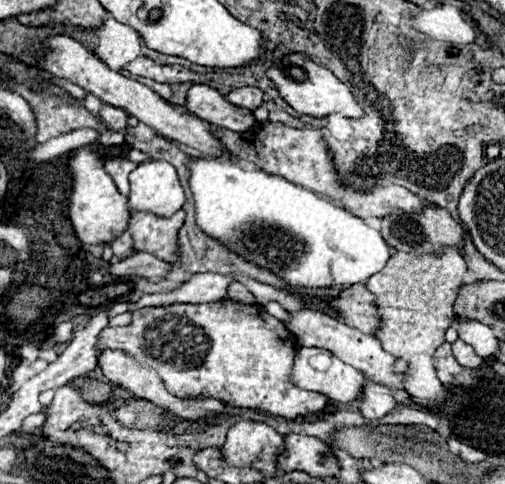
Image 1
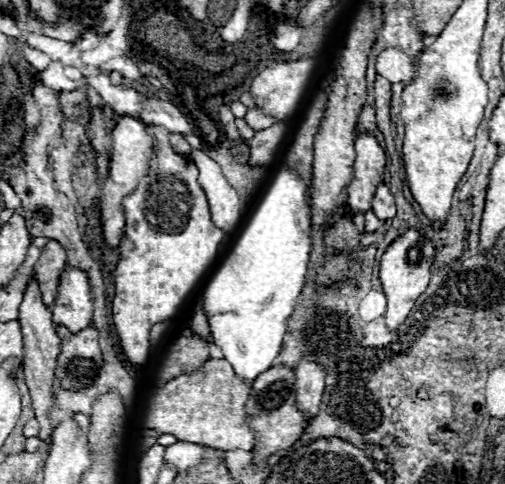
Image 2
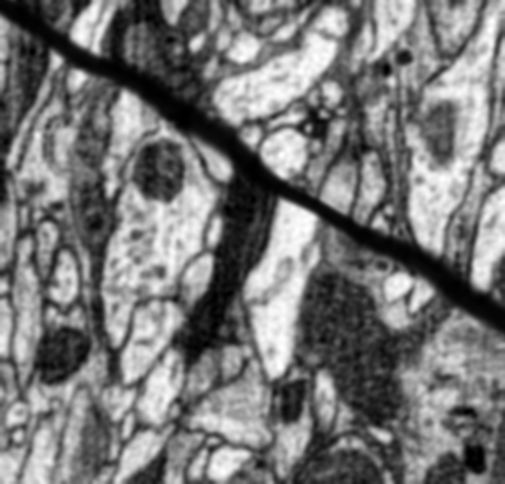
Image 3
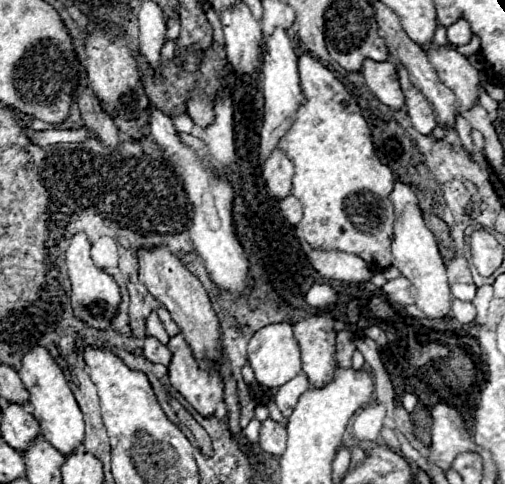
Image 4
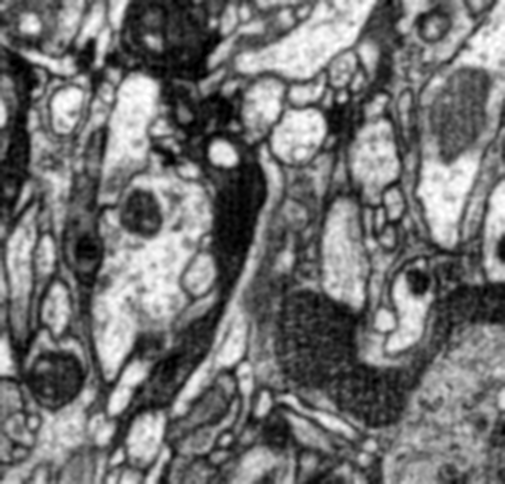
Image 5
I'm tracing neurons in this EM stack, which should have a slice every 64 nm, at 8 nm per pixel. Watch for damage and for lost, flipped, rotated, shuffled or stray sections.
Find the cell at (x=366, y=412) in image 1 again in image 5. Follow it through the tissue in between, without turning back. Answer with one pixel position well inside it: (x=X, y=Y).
(x=102, y=430)

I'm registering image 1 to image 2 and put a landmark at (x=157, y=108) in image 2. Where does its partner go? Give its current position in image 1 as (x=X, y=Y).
(x=90, y=329)

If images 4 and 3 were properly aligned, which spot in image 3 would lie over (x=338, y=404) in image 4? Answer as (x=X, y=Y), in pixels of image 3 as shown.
(x=256, y=85)

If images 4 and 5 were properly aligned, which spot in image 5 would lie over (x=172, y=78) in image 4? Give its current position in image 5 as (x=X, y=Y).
(x=229, y=423)

